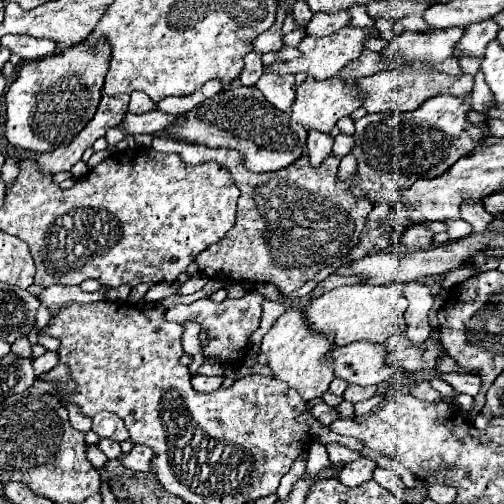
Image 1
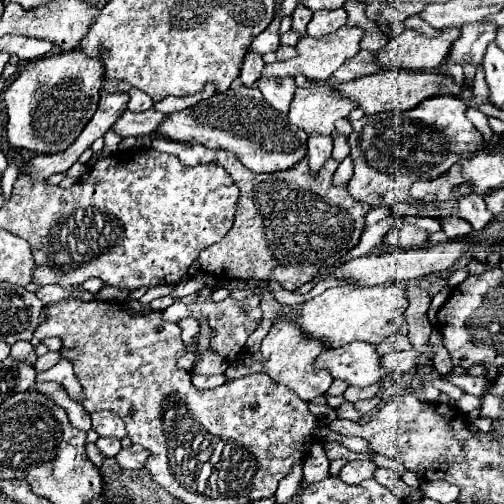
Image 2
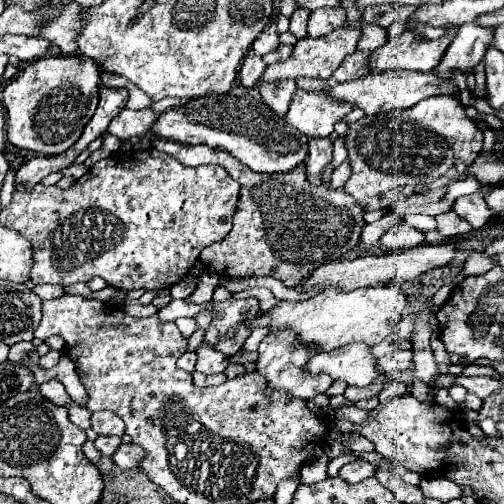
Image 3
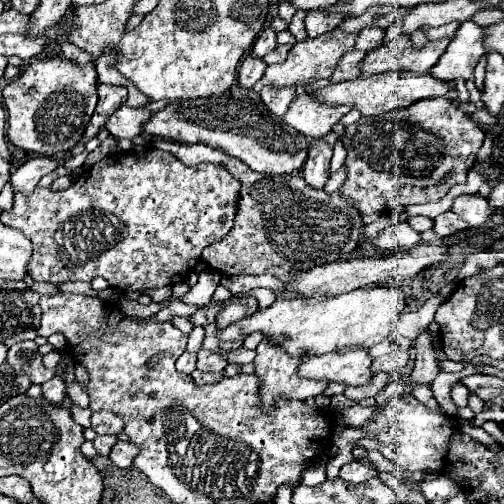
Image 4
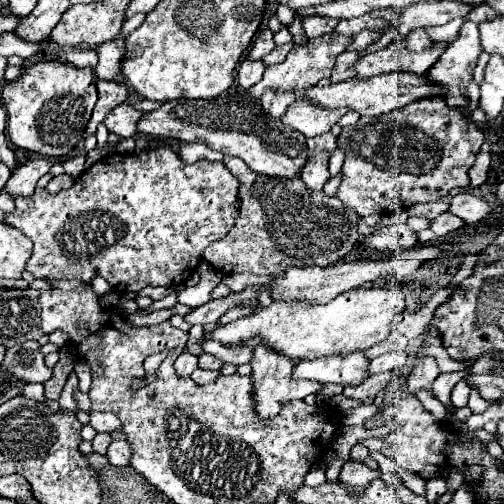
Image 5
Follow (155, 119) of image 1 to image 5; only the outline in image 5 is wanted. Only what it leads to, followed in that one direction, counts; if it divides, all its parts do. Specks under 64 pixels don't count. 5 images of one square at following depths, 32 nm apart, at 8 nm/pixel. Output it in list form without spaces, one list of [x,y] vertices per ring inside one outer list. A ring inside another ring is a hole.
[[[122,102],[116,108],[112,108],[112,112],[108,112],[108,116],[104,118],[104,124],[110,132],[122,138],[132,138],[136,134],[136,122],[140,120],[140,116],[142,112],[138,112],[128,102]]]

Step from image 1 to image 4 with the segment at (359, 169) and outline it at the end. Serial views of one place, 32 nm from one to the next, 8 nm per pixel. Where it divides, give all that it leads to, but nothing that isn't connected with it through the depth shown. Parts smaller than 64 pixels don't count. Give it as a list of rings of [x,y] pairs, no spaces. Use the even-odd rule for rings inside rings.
[[[448,96],[440,98],[426,98],[416,104],[410,104],[408,108],[388,112],[384,116],[366,118],[362,116],[356,124],[348,126],[344,134],[340,136],[340,142],[344,144],[348,156],[346,156],[346,180],[342,188],[338,190],[344,200],[348,200],[362,216],[374,214],[374,212],[398,212],[402,206],[412,204],[412,194],[424,194],[432,192],[438,186],[444,186],[442,180],[446,178],[446,186],[462,184],[466,182],[468,170],[476,162],[476,154],[484,142],[484,132],[470,120],[470,116],[452,104]]]

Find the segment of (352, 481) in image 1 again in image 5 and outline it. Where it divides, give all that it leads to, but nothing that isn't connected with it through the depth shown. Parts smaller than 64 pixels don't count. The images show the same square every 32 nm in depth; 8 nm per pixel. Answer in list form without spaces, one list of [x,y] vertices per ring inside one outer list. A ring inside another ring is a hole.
[[[352,460],[342,466],[340,482],[344,484],[346,492],[354,496],[354,494],[360,494],[364,490],[364,486],[368,486],[378,476],[380,476],[380,470],[370,470],[366,464]]]

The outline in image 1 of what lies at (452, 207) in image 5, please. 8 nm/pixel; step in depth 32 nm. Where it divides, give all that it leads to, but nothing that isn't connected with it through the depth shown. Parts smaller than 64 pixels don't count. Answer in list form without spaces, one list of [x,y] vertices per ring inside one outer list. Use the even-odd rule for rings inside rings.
[[[480,200],[480,204],[464,204],[464,208],[460,208],[460,218],[470,222],[474,232],[484,232],[486,226],[494,220],[494,216],[490,212],[486,212],[482,200]]]

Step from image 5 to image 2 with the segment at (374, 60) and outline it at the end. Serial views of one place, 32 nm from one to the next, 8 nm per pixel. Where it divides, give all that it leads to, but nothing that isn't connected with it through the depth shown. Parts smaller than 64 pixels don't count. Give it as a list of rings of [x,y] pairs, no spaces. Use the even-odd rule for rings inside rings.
[[[448,28],[438,38],[426,38],[414,30],[404,30],[404,34],[388,40],[388,44],[376,52],[376,64],[380,66],[380,70],[436,68],[438,64],[444,62],[452,42],[458,36],[460,28]]]

